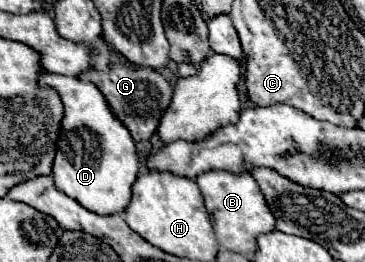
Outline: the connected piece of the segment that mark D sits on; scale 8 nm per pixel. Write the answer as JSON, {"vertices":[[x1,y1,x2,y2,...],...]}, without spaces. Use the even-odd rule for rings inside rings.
{"vertices":[[42,72,40,84,56,88,64,102,64,132,60,132,60,144,56,150,56,160,52,170,56,188,60,188,60,192,74,198,84,208,96,214,122,214,132,200,132,184,136,182,138,174,138,154,130,132,120,124,120,120,112,116,108,102,92,82,82,82,74,76]]}

